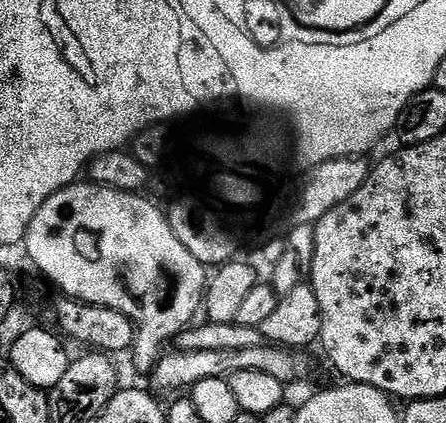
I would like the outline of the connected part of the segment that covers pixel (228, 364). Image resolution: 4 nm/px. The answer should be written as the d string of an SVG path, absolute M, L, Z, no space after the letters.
M264 344L253 348L229 348L225 352L189 352L176 349L175 354L164 353L150 372L150 389L155 390L183 390L197 385L201 380L227 378L237 372L269 372L276 380L285 384L299 382L311 370L311 362L304 351L299 348L288 348L274 344Z

